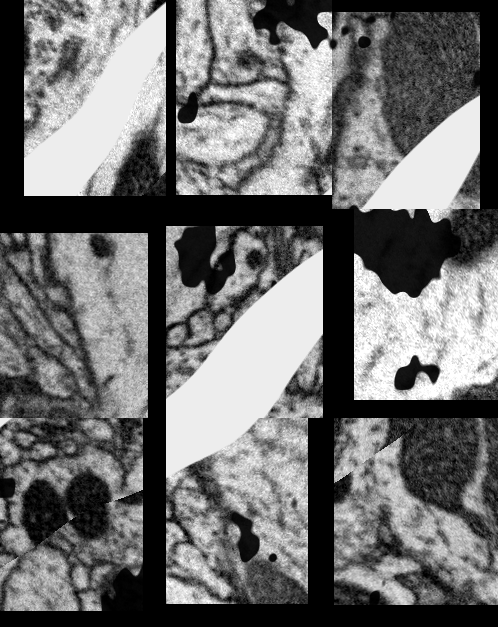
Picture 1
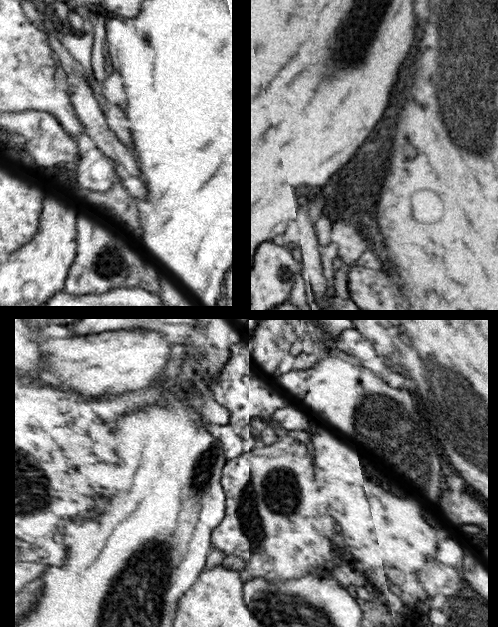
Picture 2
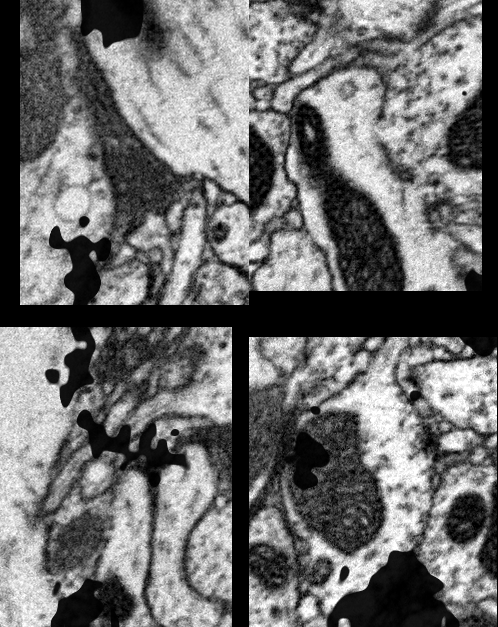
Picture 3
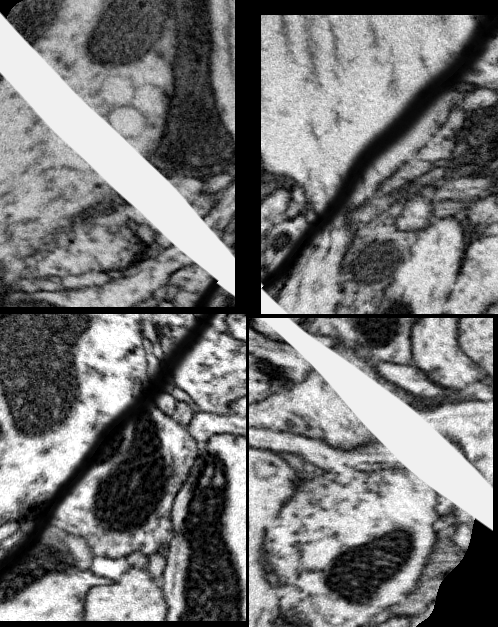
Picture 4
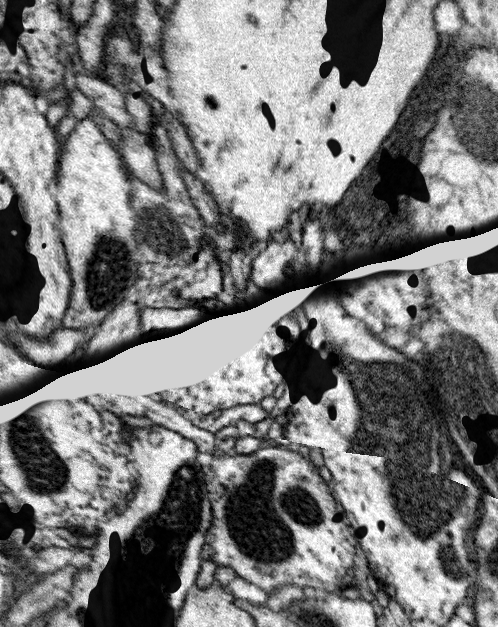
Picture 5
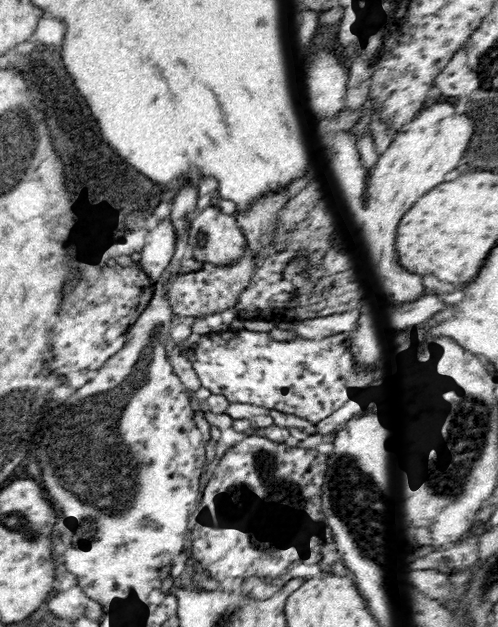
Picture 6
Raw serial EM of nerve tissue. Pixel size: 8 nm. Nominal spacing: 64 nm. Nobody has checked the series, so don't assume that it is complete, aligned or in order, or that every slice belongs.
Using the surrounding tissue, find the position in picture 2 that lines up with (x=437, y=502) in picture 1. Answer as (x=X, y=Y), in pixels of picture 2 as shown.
(x=384, y=490)

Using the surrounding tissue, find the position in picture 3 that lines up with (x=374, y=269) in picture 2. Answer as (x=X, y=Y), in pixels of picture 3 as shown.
(x=126, y=263)

